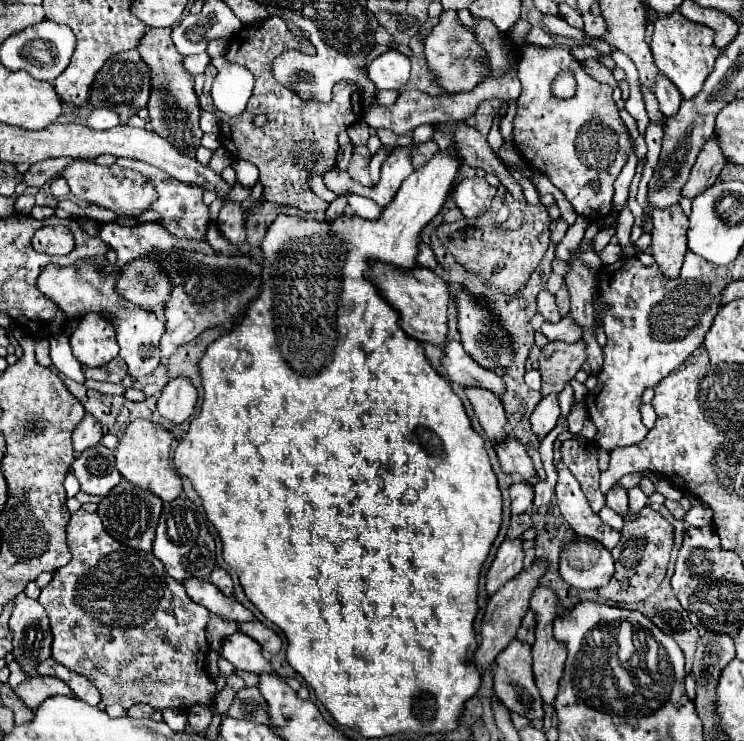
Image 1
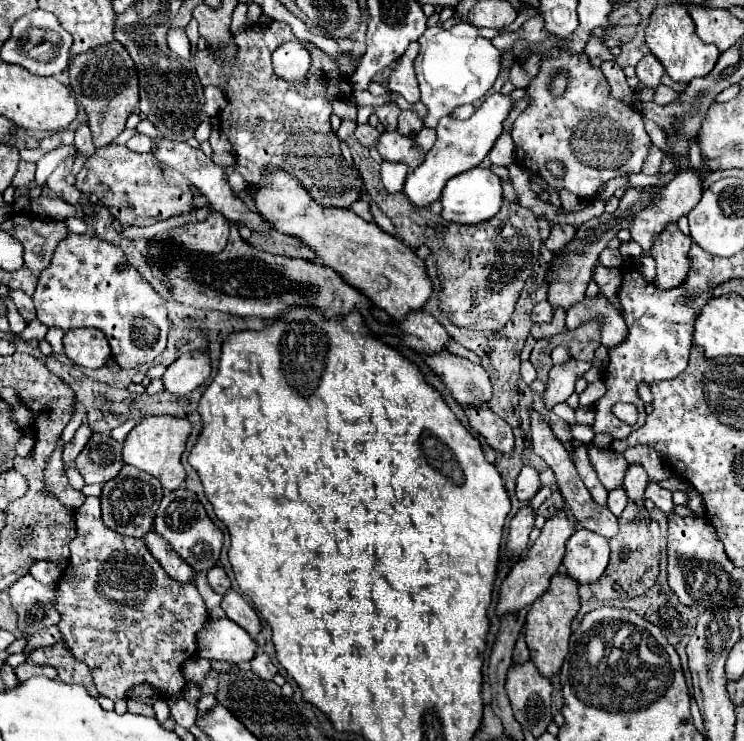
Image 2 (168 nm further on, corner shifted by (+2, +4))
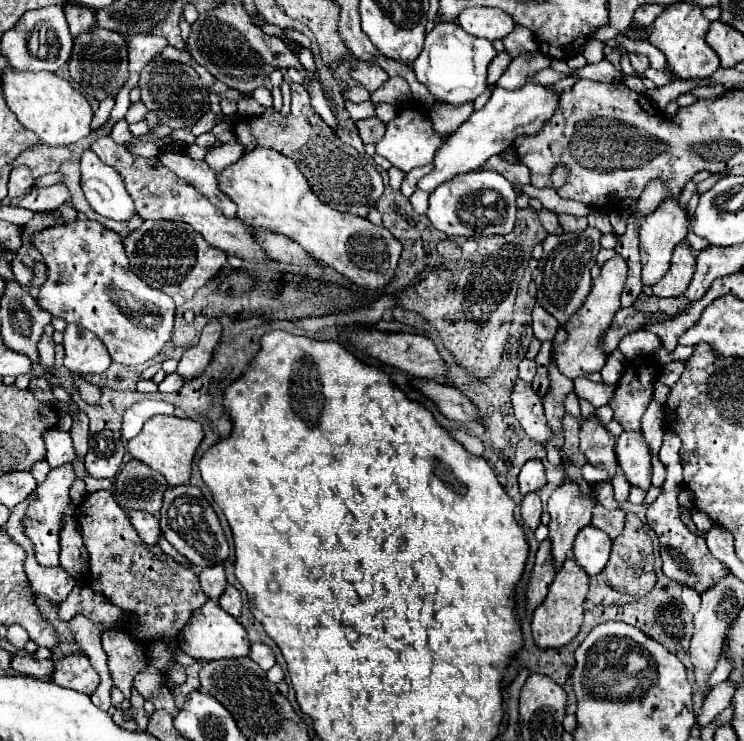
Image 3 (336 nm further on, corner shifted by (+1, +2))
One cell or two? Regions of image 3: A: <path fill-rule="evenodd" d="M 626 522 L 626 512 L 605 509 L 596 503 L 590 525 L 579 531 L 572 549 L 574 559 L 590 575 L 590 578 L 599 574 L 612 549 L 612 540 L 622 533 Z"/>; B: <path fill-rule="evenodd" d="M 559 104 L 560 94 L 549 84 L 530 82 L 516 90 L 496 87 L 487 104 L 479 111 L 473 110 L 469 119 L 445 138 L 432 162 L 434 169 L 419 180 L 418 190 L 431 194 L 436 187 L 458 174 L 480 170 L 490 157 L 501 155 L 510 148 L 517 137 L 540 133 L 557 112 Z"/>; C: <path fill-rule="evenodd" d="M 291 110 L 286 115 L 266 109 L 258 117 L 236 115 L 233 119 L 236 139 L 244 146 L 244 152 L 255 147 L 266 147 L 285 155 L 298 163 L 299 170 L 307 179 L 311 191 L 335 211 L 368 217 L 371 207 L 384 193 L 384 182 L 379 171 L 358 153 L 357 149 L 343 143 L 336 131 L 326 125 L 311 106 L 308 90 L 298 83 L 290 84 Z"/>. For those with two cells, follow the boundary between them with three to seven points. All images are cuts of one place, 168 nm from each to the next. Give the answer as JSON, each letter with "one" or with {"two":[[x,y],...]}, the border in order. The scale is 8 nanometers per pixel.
{"A":{"two":[[590,524],[602,530],[611,540]]},"B":"one","C":"one"}

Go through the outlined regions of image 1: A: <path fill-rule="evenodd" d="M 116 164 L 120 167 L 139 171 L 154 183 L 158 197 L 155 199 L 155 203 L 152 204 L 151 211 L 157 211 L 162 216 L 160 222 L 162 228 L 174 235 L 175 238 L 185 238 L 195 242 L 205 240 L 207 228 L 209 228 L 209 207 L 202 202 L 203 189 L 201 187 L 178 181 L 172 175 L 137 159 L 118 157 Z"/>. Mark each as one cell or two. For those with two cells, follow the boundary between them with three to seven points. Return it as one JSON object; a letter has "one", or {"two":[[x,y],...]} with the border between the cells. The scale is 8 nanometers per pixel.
{"A":"one"}

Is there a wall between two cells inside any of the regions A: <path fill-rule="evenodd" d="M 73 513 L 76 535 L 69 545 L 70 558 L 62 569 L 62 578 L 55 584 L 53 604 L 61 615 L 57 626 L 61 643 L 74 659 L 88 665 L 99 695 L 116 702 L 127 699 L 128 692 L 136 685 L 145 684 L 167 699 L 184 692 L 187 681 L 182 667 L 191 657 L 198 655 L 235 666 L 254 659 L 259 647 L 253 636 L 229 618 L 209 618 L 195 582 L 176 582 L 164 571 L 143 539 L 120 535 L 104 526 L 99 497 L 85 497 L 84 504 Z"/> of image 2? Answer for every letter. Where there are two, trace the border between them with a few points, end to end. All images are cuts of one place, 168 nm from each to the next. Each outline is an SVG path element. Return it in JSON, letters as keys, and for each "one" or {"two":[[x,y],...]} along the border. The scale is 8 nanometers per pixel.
{"A":{"two":[[208,617],[203,623],[203,627],[196,634],[197,654]]}}

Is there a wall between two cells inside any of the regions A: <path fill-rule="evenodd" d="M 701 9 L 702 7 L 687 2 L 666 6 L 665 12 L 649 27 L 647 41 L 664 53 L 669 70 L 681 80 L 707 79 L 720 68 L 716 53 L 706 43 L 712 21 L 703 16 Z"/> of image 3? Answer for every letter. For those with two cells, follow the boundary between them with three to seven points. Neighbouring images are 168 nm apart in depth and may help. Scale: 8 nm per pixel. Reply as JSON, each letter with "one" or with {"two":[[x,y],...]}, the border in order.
{"A":"one"}

